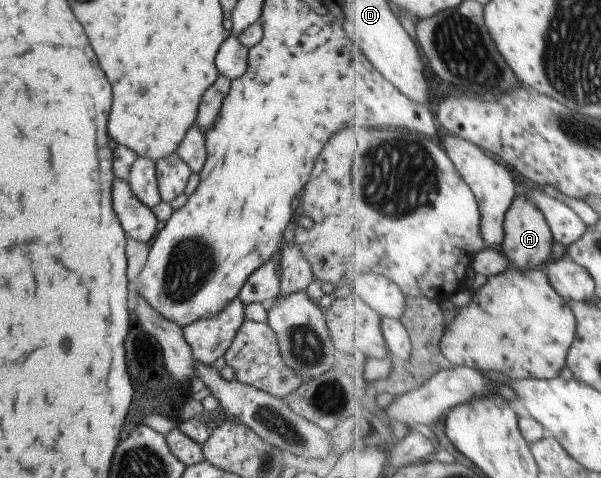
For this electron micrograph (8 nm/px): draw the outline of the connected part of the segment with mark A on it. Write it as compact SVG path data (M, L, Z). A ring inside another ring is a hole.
M521 192L513 201L512 207L507 211L505 219L505 234L503 249L507 258L514 263L513 267L520 269L542 268L552 257L554 234L546 215L541 212L537 202L525 200L527 196Z

